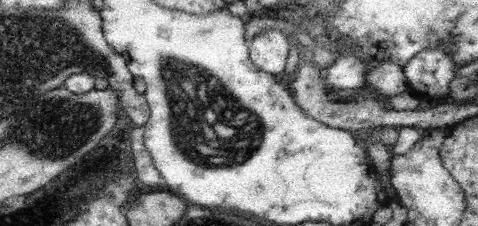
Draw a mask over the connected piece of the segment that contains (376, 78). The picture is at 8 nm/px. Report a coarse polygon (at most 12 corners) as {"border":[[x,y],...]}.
{"border":[[371,67],[366,83],[395,99],[409,91],[403,68]]}

